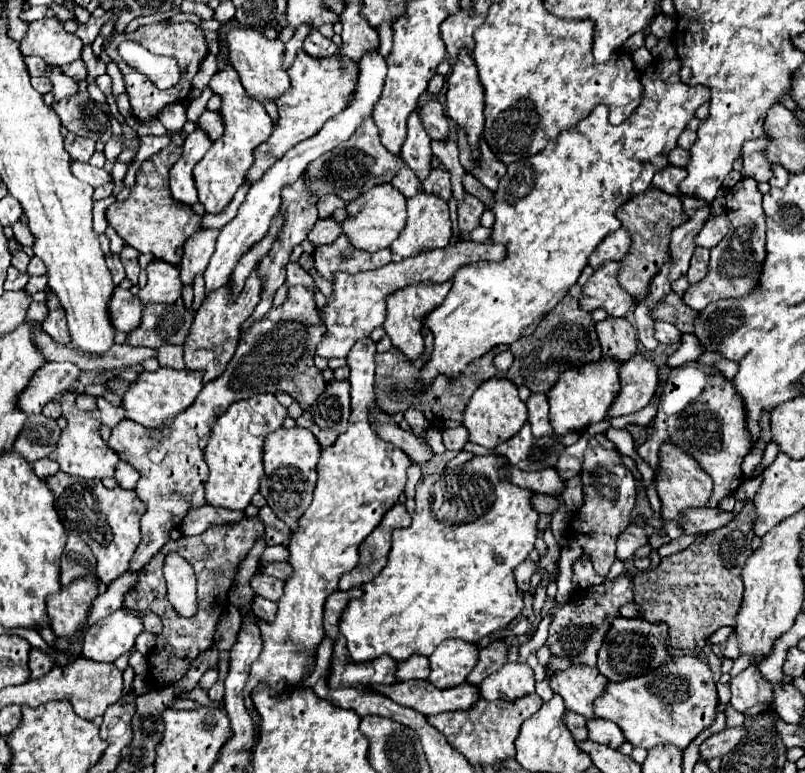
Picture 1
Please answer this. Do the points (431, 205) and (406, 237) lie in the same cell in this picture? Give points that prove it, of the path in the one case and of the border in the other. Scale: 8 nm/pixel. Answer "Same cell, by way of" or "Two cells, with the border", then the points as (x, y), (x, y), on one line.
Same cell, by way of (427, 211)

